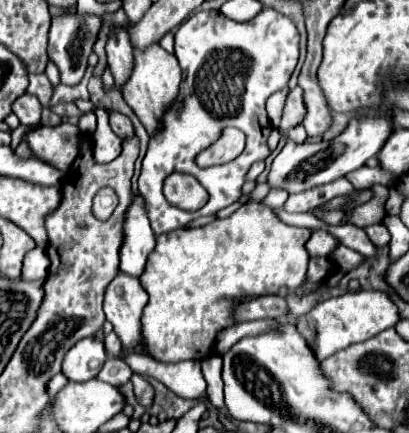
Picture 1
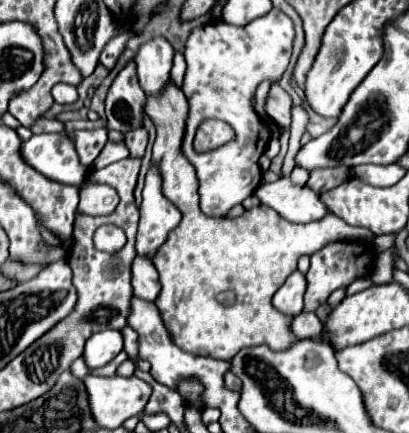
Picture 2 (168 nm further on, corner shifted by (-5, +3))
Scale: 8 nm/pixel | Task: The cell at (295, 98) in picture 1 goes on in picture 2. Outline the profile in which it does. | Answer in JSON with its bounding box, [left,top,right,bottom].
[265,84,293,128]

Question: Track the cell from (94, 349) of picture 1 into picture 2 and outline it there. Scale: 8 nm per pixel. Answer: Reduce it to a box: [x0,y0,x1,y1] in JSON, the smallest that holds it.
[85,330,123,370]

